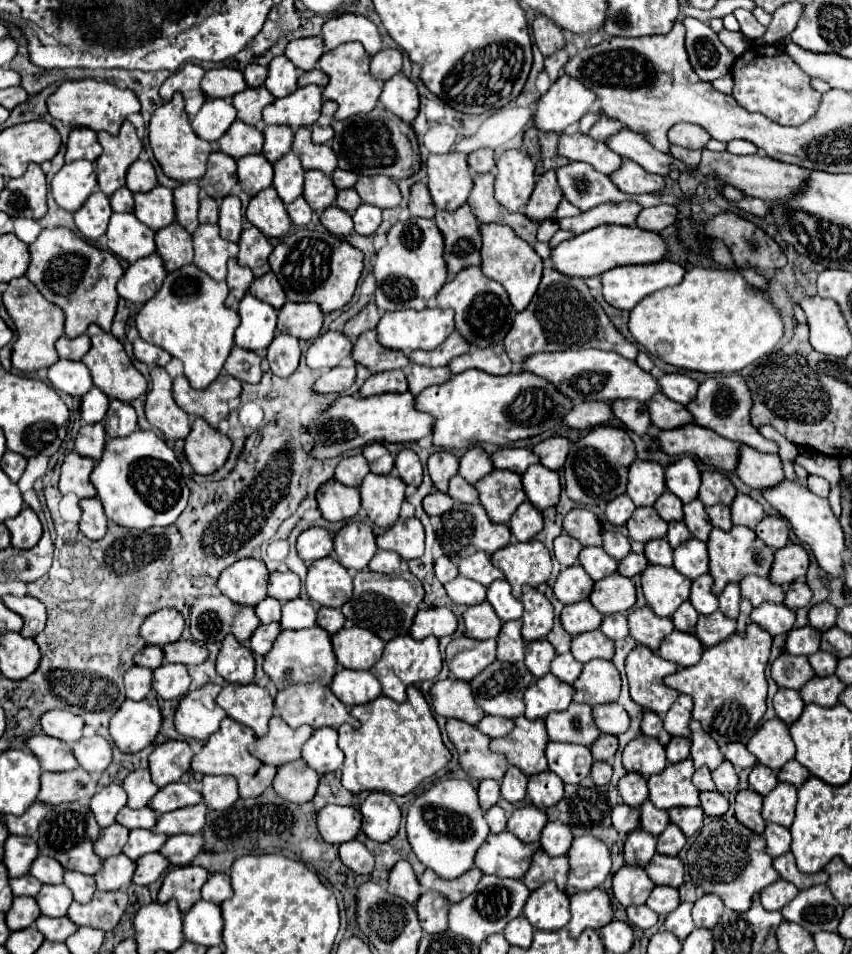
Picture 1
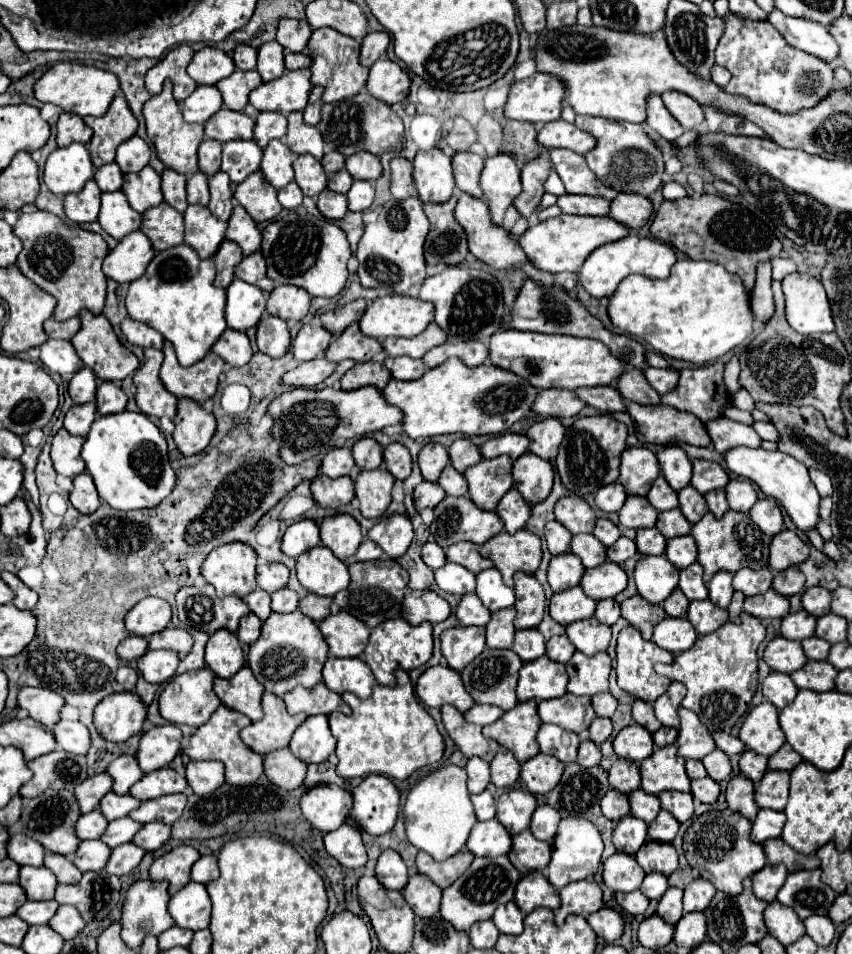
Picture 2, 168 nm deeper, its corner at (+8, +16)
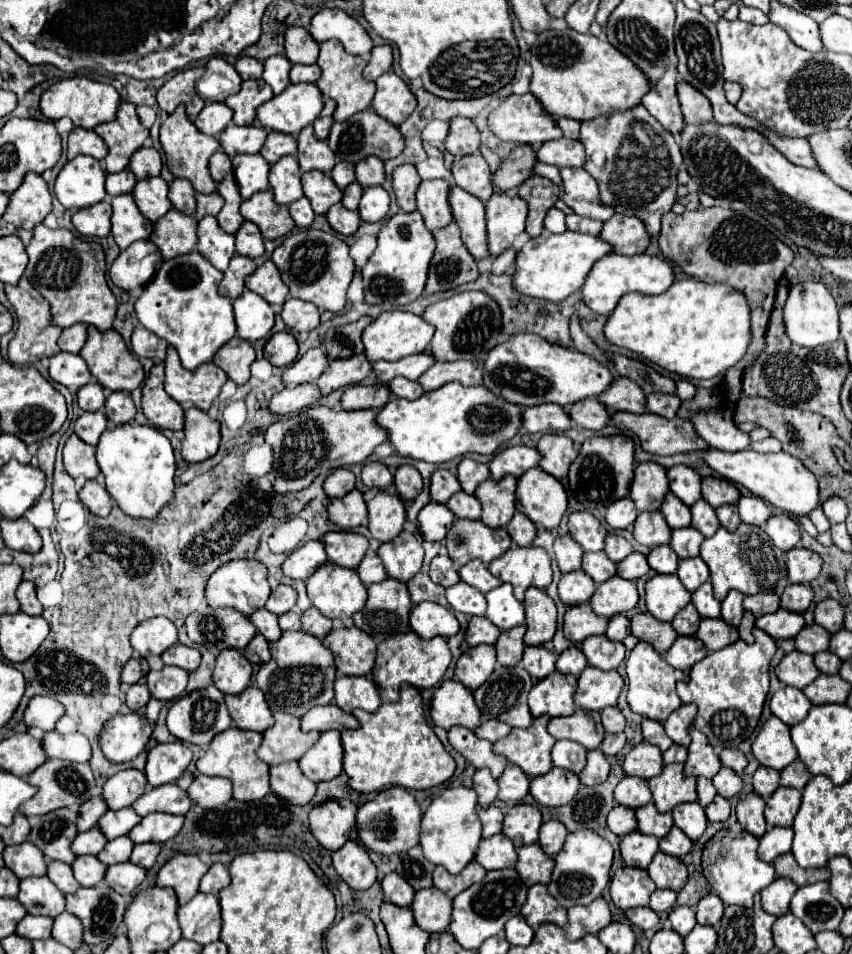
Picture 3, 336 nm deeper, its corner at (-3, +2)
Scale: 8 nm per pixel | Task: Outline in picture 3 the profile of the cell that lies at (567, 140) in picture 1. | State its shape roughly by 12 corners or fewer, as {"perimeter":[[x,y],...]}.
{"perimeter":[[560,138],[542,144],[536,160],[580,168],[584,146],[580,140]]}

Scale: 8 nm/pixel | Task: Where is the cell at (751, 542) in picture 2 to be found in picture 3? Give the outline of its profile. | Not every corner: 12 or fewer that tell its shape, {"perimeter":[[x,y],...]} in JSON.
{"perimeter":[[718,528],[700,546],[714,596],[782,594],[786,554],[762,528]]}

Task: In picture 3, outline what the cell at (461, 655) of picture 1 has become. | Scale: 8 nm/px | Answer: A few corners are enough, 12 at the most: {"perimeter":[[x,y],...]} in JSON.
{"perimeter":[[494,646],[464,652],[456,678],[470,690],[486,682],[496,664]]}

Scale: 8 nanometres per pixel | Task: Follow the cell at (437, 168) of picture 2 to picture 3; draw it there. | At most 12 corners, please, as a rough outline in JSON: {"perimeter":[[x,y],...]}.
{"perimeter":[[424,180],[418,212],[430,232],[452,222],[450,184]]}

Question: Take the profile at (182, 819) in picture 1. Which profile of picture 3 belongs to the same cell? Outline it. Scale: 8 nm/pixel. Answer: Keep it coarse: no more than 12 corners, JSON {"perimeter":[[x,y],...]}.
{"perimeter":[[148,814],[134,830],[134,844],[174,838],[184,816]]}

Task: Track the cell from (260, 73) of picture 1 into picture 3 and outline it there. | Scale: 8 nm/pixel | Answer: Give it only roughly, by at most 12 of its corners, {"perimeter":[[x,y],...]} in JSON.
{"perimeter":[[242,56],[236,70],[242,80],[260,78],[262,64],[256,58]]}

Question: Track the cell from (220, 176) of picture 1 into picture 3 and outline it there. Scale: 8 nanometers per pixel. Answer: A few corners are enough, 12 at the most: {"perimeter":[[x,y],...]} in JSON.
{"perimeter":[[222,150],[210,158],[210,174],[220,182],[232,174],[232,160]]}

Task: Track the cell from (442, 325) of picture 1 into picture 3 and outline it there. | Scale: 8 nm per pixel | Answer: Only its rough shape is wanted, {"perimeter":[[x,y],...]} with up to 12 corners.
{"perimeter":[[382,312],[362,334],[366,358],[426,350],[434,326],[412,312]]}

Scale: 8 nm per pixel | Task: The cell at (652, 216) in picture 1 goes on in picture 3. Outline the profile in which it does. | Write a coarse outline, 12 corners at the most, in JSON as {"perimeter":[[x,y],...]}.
{"perimeter":[[614,214],[598,234],[614,254],[646,252],[638,218]]}

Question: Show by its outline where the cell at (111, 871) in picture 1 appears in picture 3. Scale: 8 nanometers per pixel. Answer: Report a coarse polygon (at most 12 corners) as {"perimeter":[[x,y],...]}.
{"perimeter":[[78,856],[72,870],[80,886],[96,886],[106,866],[96,856]]}

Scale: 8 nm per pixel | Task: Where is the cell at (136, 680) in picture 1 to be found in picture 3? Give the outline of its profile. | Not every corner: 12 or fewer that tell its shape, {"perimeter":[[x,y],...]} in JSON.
{"perimeter":[[132,684],[126,692],[130,710],[146,706],[150,690],[144,684]]}

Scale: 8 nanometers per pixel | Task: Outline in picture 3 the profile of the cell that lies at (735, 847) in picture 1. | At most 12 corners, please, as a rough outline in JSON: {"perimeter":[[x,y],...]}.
{"perimeter":[[720,830],[706,842],[702,874],[728,904],[776,878],[758,838]]}

